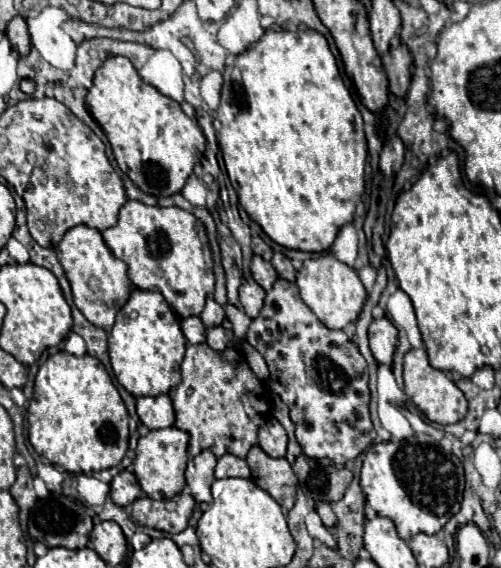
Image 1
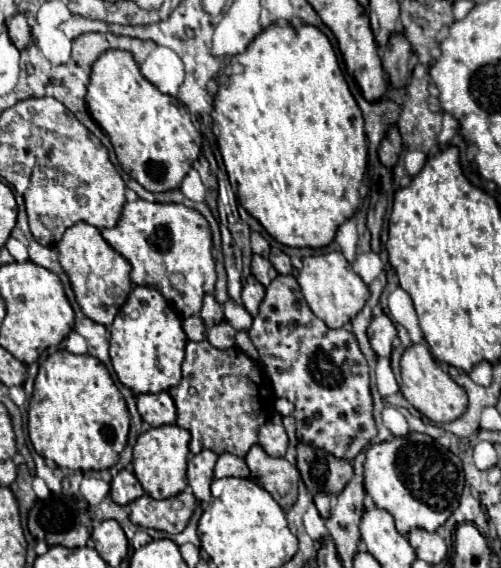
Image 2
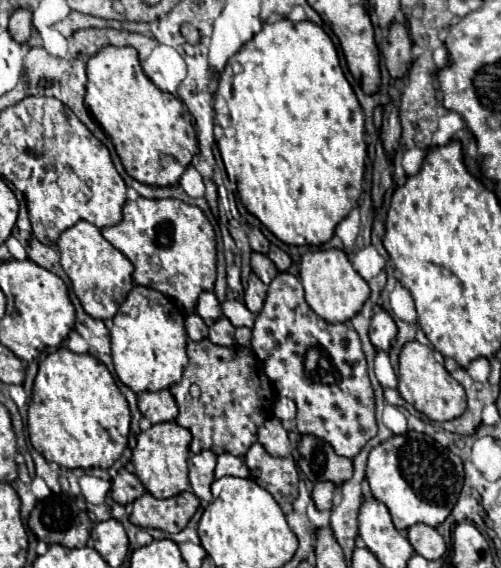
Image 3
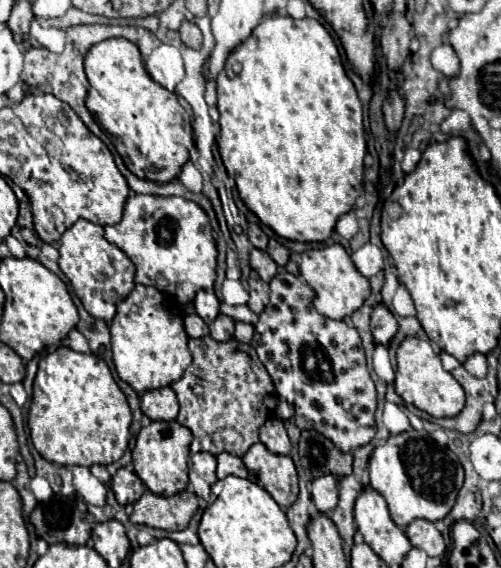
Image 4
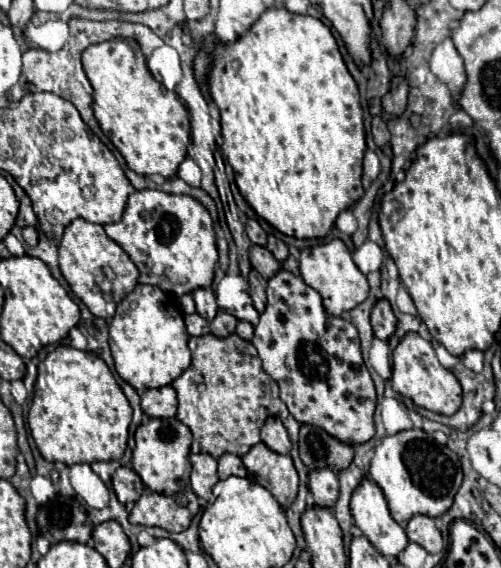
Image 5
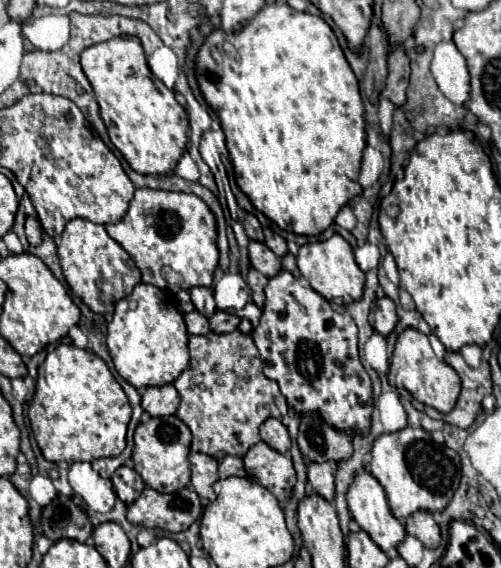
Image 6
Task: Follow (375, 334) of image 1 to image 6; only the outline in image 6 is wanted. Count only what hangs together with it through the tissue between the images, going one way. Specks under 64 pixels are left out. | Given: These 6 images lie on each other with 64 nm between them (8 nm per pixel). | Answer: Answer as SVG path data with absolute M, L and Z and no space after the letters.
M378 298L372 306L372 312L370 312L370 324L372 328L380 334L380 336L388 336L394 326L396 326L398 318L396 318L396 306L390 298Z

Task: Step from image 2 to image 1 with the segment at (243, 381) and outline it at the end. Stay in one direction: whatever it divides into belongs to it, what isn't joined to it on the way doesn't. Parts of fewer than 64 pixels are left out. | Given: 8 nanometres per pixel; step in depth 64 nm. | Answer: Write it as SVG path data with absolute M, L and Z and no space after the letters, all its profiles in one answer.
M206 342L194 344L186 348L186 356L182 362L182 382L168 392L174 410L176 410L176 428L188 432L188 454L194 458L202 450L212 450L218 458L224 454L234 454L238 458L246 458L248 450L256 446L256 432L270 410L270 392L262 380L258 380L246 364L246 358L234 350L234 364L226 362L220 352L212 350Z

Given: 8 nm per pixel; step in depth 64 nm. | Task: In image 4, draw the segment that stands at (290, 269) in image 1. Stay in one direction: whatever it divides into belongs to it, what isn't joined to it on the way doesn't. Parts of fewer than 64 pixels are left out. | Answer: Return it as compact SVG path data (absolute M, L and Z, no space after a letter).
M270 240L266 252L270 254L270 258L272 258L280 268L284 268L284 266L288 264L288 256L290 256L290 252L288 252L284 246L280 246L276 240Z

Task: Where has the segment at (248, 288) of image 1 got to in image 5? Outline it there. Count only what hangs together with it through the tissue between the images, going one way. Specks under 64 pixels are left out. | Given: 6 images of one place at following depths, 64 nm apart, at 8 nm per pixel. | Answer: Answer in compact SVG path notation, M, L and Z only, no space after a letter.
M256 270L250 272L248 282L250 282L250 296L252 296L252 302L254 302L254 308L258 312L264 312L264 308L266 308L266 286L268 286L268 282Z

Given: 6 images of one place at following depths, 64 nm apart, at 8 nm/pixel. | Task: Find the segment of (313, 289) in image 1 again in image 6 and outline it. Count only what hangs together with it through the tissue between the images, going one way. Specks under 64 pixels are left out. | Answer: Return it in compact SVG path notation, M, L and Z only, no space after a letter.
M334 234L332 238L324 240L324 242L314 242L314 244L304 244L296 256L298 260L298 268L300 274L310 282L310 286L322 294L328 302L336 304L336 306L348 306L356 300L362 298L364 294L364 272L358 268L356 260L354 260L354 252L350 248L350 244Z

